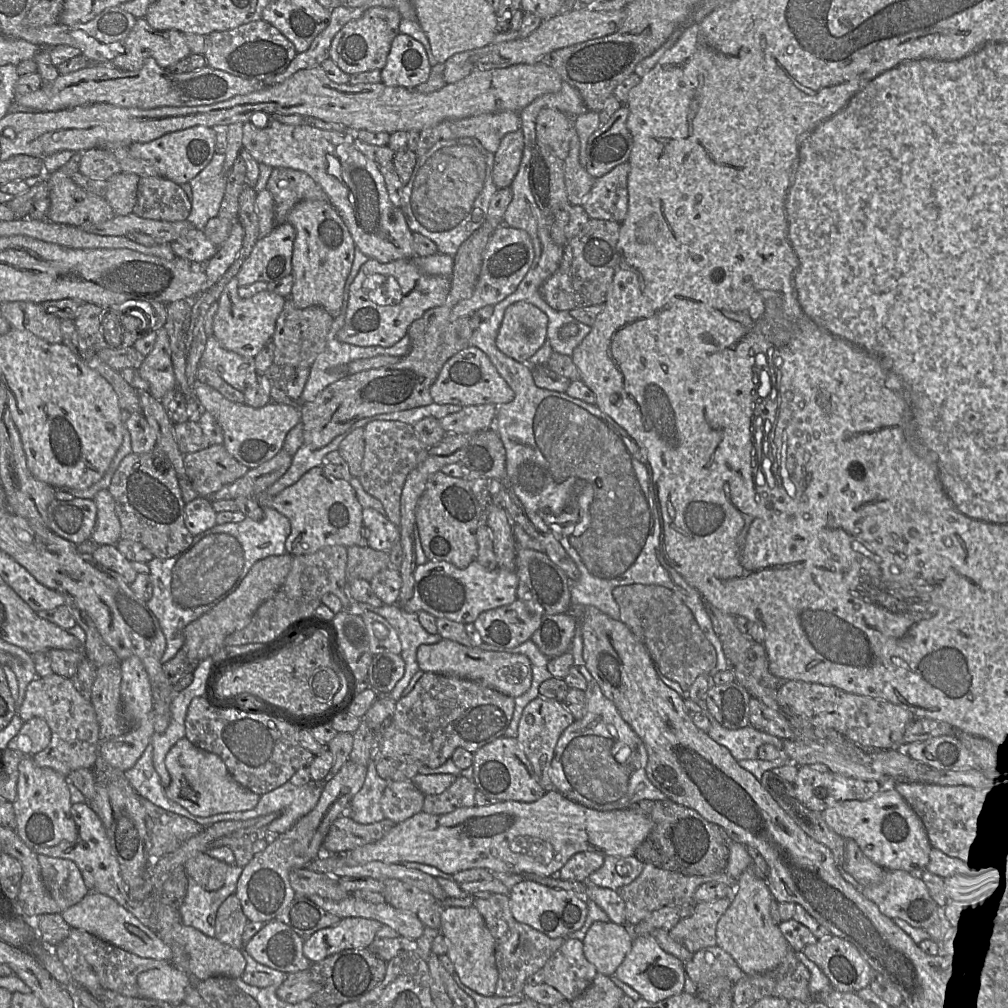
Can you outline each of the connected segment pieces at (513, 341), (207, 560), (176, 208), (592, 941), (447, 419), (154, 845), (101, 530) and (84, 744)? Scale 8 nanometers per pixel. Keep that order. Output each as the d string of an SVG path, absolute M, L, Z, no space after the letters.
M526 301L511 304L505 310L496 346L506 356L526 363L547 339L548 317Z
M263 507L263 512L261 521L246 517L241 522L216 524L194 536L190 546L180 554L168 559L154 557L147 563L153 586L147 605L166 639L162 664L182 648L185 627L233 592L255 562L287 553L285 542L291 532L289 519L270 507Z
M161 176L140 177L132 213L158 221L176 222L188 218L192 202L180 185Z
M596 921L583 940L583 953L596 973L614 976L616 969L631 950L633 938L628 925Z
M482 404L463 407L439 420L440 425L447 434L475 434L492 427L497 406L499 405Z
M140 796L144 819L151 841L149 864L172 853L188 839L199 834L203 826L178 814L167 811Z
M100 490L93 500L97 506L97 519L90 539L98 546L116 545L121 539L121 526L111 494L108 490Z
M56 674L36 677L27 686L18 714L23 722L40 717L51 730L49 745L33 756L36 765L51 768L65 777L77 769L93 769L99 751L99 724L90 700L75 689L70 678Z

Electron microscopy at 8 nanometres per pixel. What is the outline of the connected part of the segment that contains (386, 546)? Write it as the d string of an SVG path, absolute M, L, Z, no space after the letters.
M363 509L362 518L367 530L368 547L389 552L394 544L400 542L399 527L375 509Z

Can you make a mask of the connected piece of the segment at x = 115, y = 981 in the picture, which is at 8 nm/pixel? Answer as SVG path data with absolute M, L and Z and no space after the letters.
M71 928L68 939L96 973L103 990L110 990L125 997L137 998L139 991L137 977L140 973L159 969L170 963L166 960L141 958L135 954L106 943L98 937L83 930Z

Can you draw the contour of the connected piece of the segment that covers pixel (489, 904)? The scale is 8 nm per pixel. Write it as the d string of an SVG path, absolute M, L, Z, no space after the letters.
M492 893L489 898L476 897L473 906L483 916L495 940L498 979L494 995L498 997L521 995L527 978L544 966L551 955L564 943L565 938L549 938L527 924L518 922L511 915L508 895Z

